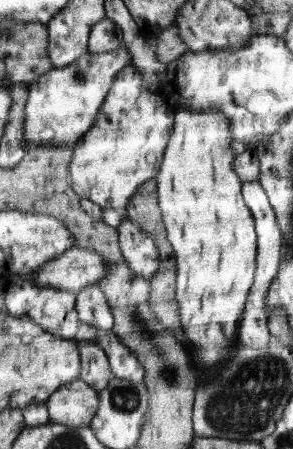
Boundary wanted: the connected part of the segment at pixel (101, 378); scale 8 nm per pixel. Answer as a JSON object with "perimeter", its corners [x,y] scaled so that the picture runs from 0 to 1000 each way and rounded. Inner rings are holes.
{"perimeter":[[[266,759],[263,766],[263,782],[273,786],[276,804],[270,844],[341,873],[386,840],[365,793],[334,768],[317,764]]]}

